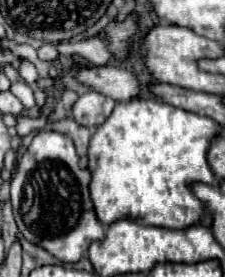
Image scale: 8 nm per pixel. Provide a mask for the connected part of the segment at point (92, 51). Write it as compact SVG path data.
M93 35L85 41L77 41L77 43L61 42L56 47L60 55L81 55L91 65L107 65L109 57L111 57L109 51L107 51L107 43L101 41L97 35Z

